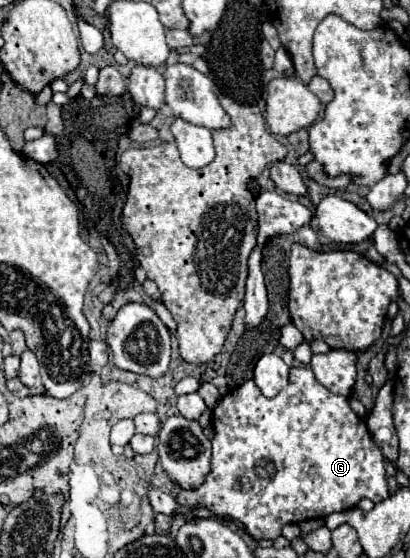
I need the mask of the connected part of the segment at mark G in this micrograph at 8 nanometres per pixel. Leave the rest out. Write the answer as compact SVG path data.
M292 367L290 383L272 399L266 399L252 379L246 381L218 401L212 417L212 473L200 489L180 491L178 513L182 515L188 515L192 505L206 505L222 519L242 521L252 539L276 539L286 523L350 509L362 497L374 503L388 497L384 455L372 441L366 423L350 409L346 397L320 385L310 367Z

